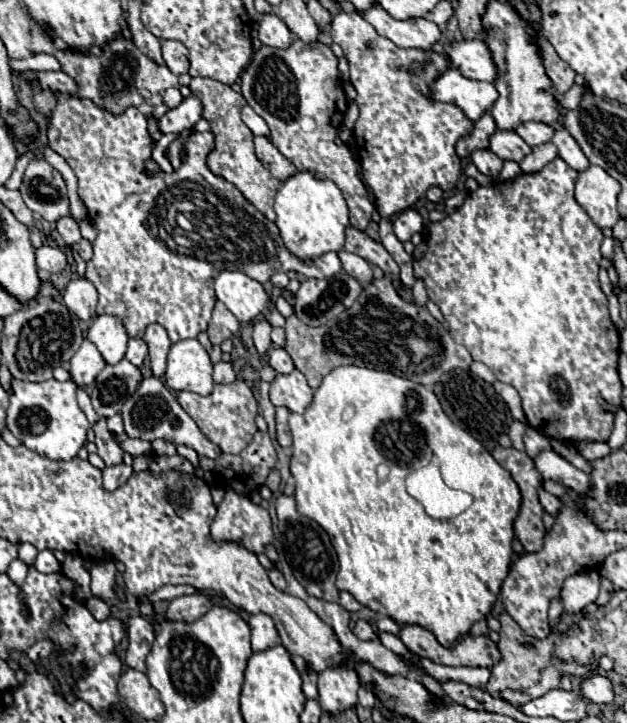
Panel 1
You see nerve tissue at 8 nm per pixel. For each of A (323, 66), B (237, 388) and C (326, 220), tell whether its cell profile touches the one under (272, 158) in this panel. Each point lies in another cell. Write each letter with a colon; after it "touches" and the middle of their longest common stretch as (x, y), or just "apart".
A: touches (282, 154)
B: apart
C: touches (290, 176)

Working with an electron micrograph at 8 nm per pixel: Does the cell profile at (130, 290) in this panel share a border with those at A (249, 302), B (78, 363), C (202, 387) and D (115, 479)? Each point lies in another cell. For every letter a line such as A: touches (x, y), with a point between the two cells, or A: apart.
A: touches (234, 270)
B: apart
C: touches (183, 339)
D: apart

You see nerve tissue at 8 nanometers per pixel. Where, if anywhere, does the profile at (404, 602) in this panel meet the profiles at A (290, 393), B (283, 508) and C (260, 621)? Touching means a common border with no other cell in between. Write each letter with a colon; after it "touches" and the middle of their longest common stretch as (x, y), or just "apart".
A: touches (307, 407)
B: touches (328, 537)
C: apart

